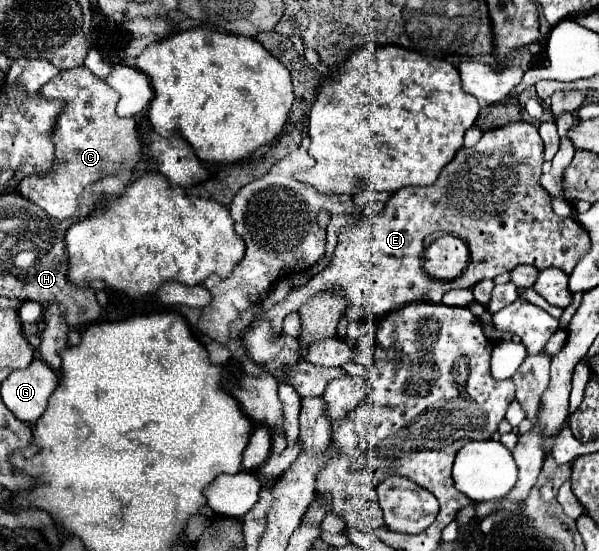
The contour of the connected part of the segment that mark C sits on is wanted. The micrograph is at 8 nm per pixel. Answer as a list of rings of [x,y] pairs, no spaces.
[[[85,66],[61,70],[61,74],[43,84],[39,96],[65,102],[65,108],[57,116],[53,128],[55,162],[47,174],[23,178],[17,190],[25,200],[35,202],[49,216],[57,220],[67,220],[75,214],[77,198],[85,190],[85,186],[113,176],[121,168],[133,170],[141,160],[143,146],[137,134],[137,120],[119,118],[115,114],[119,94]]]

